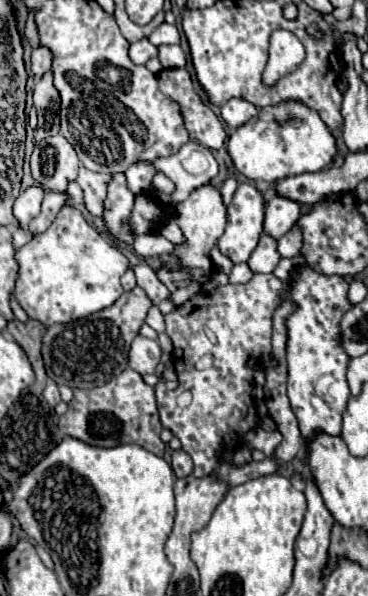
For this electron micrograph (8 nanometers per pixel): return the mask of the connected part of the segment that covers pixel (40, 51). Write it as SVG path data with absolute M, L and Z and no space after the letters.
M37 47L31 55L31 71L35 75L35 79L41 79L43 73L47 73L51 69L51 53L45 47Z

